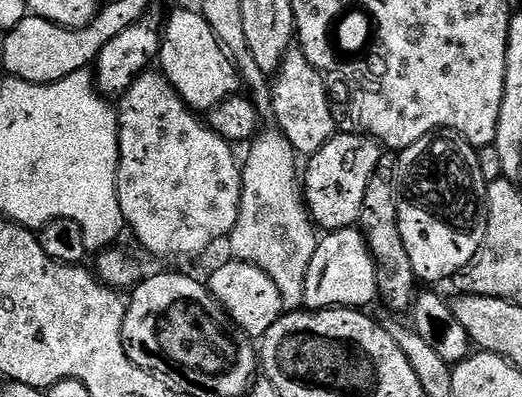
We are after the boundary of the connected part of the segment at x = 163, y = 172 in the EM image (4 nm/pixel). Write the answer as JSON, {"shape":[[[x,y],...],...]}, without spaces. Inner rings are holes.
{"shape":[[[147,72],[130,85],[130,89],[122,95],[117,103],[118,111],[118,199],[120,200],[120,212],[124,216],[129,233],[134,233],[138,237],[138,242],[150,254],[155,254],[158,258],[194,258],[197,254],[202,254],[213,242],[229,239],[230,234],[238,223],[238,213],[240,212],[240,196],[242,195],[242,171],[239,159],[234,159],[235,147],[210,129],[205,121],[202,122],[197,113],[191,110],[182,98],[174,90],[169,77],[165,73],[153,74]]]}

